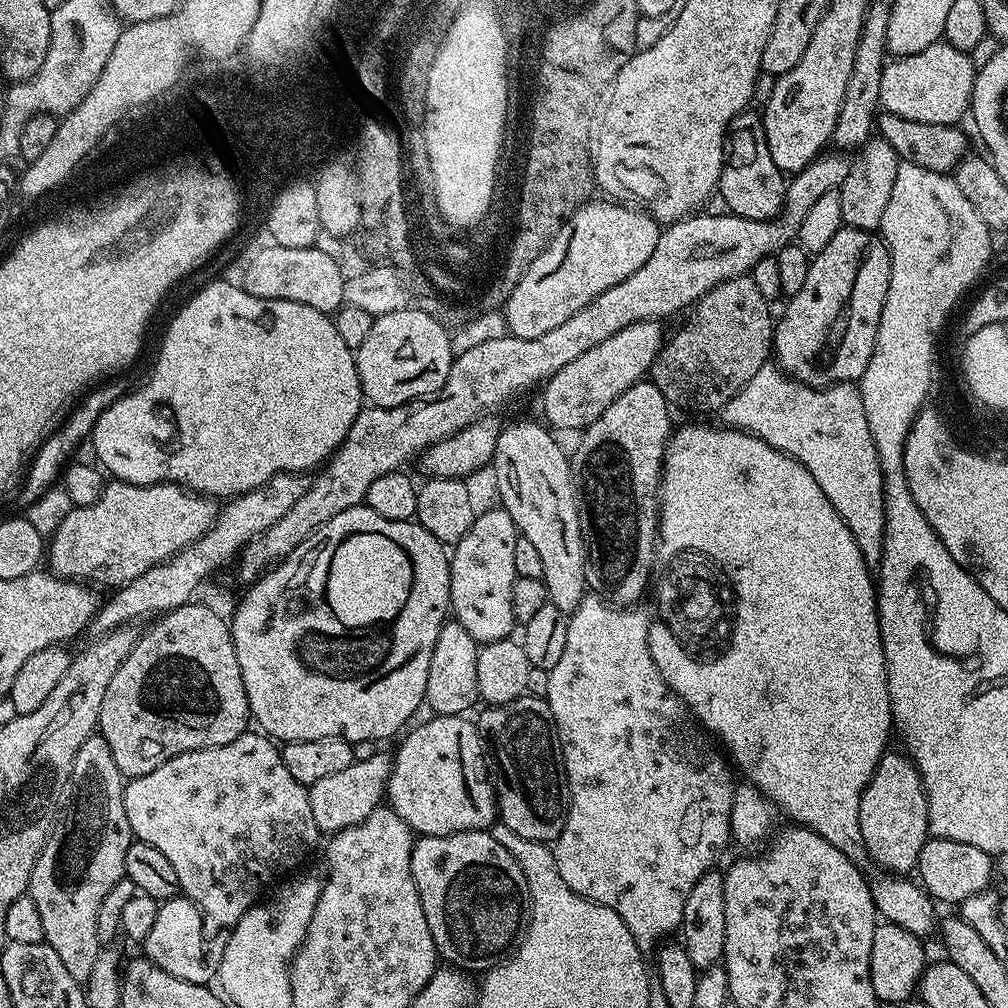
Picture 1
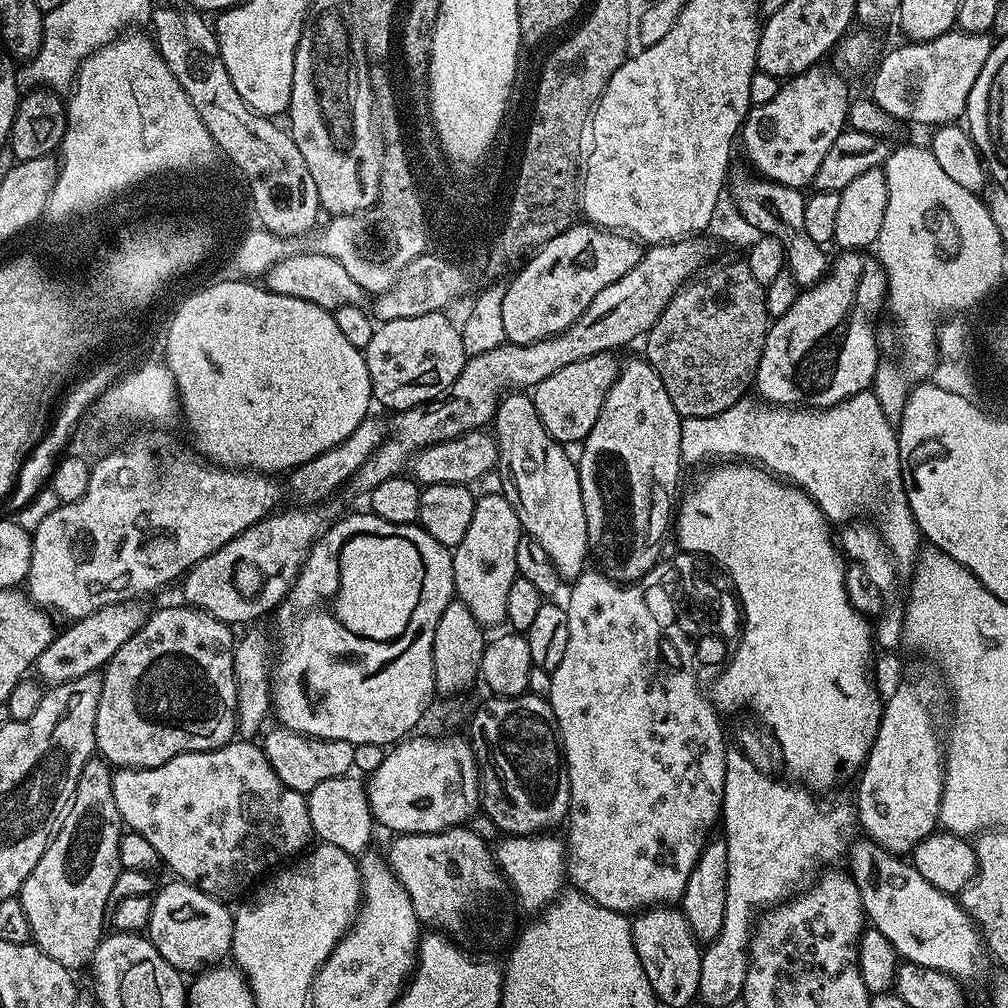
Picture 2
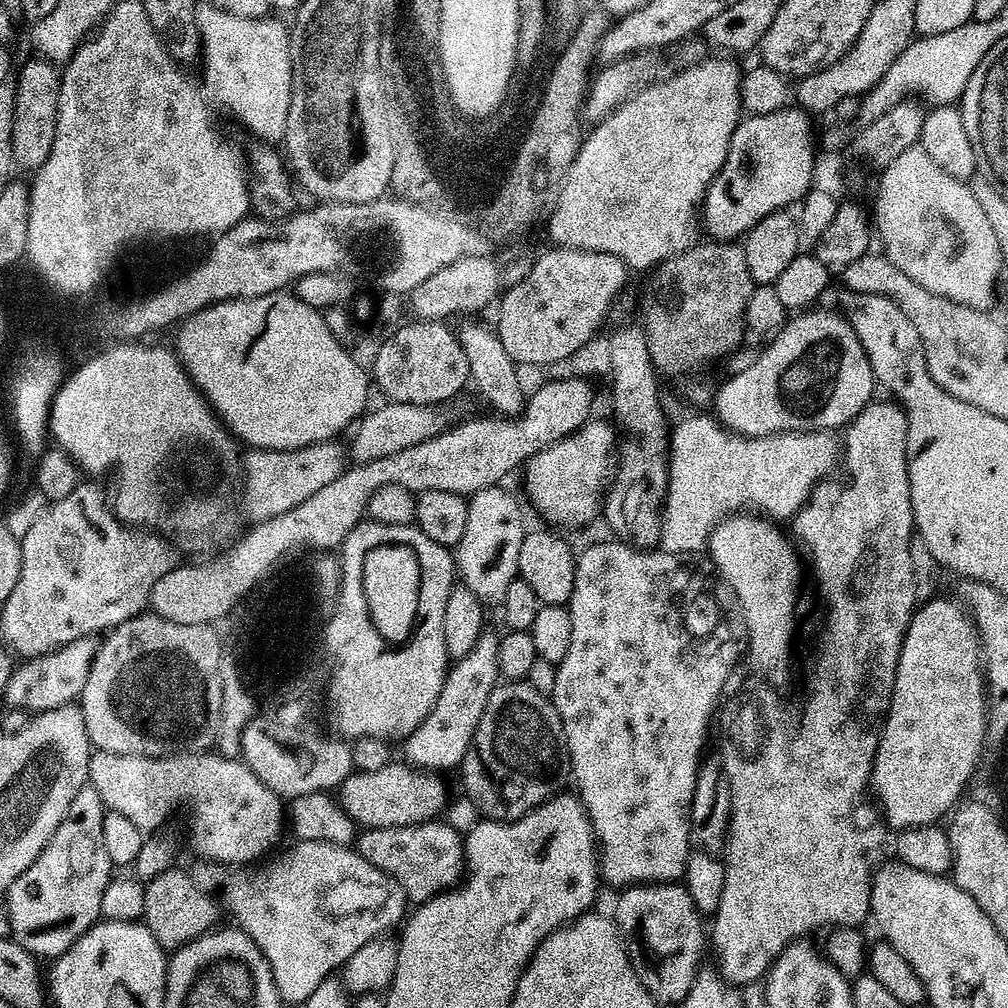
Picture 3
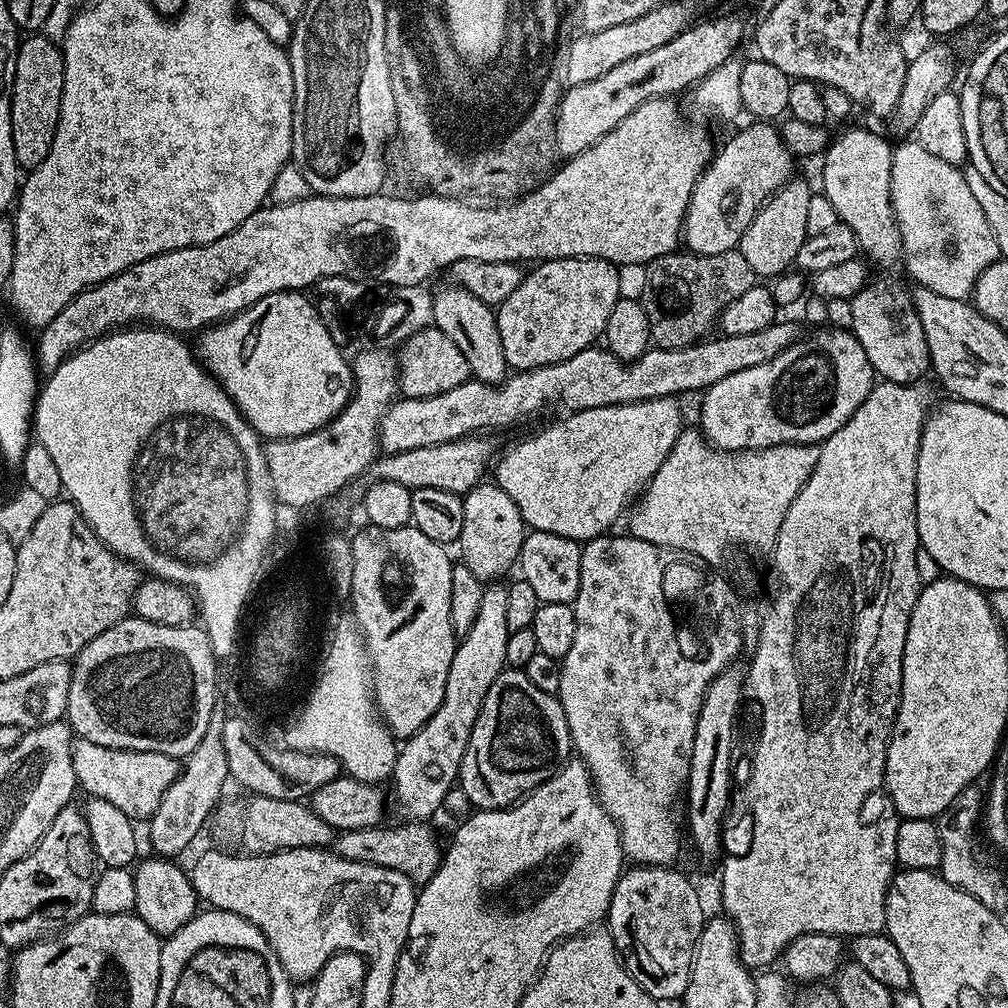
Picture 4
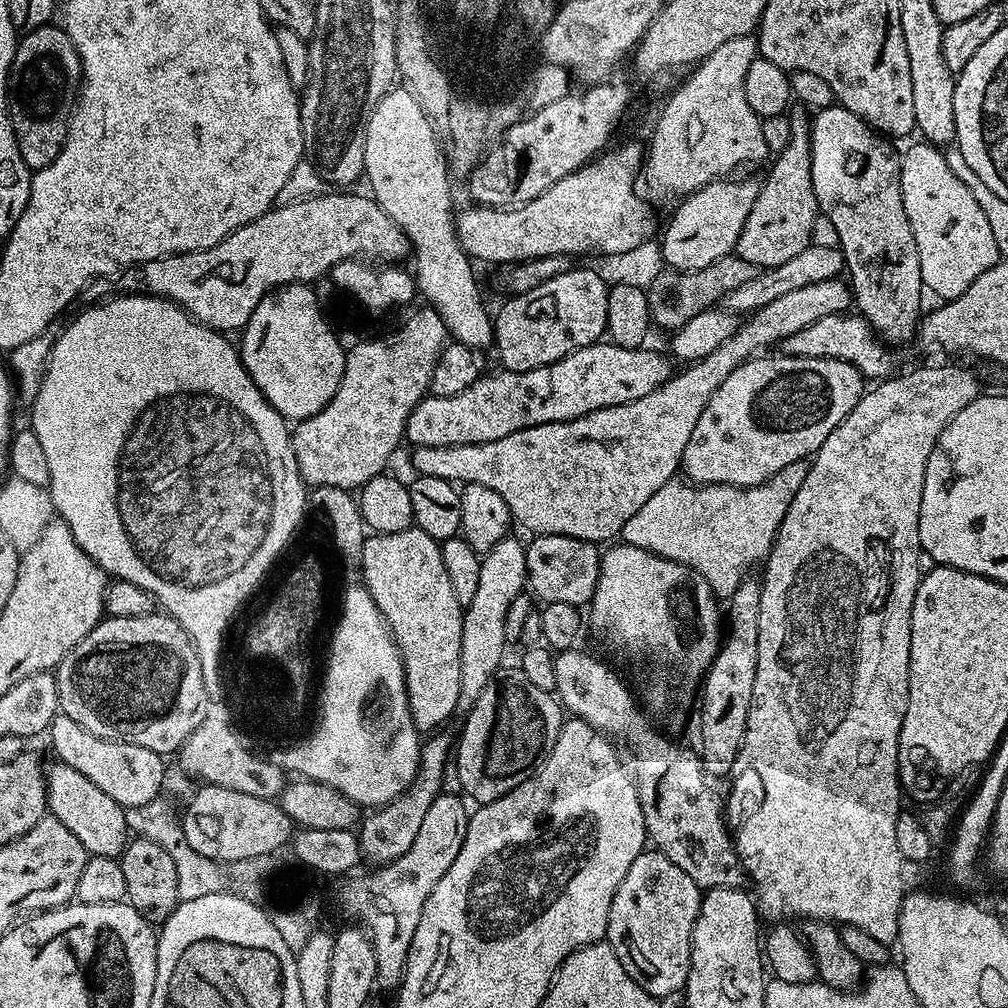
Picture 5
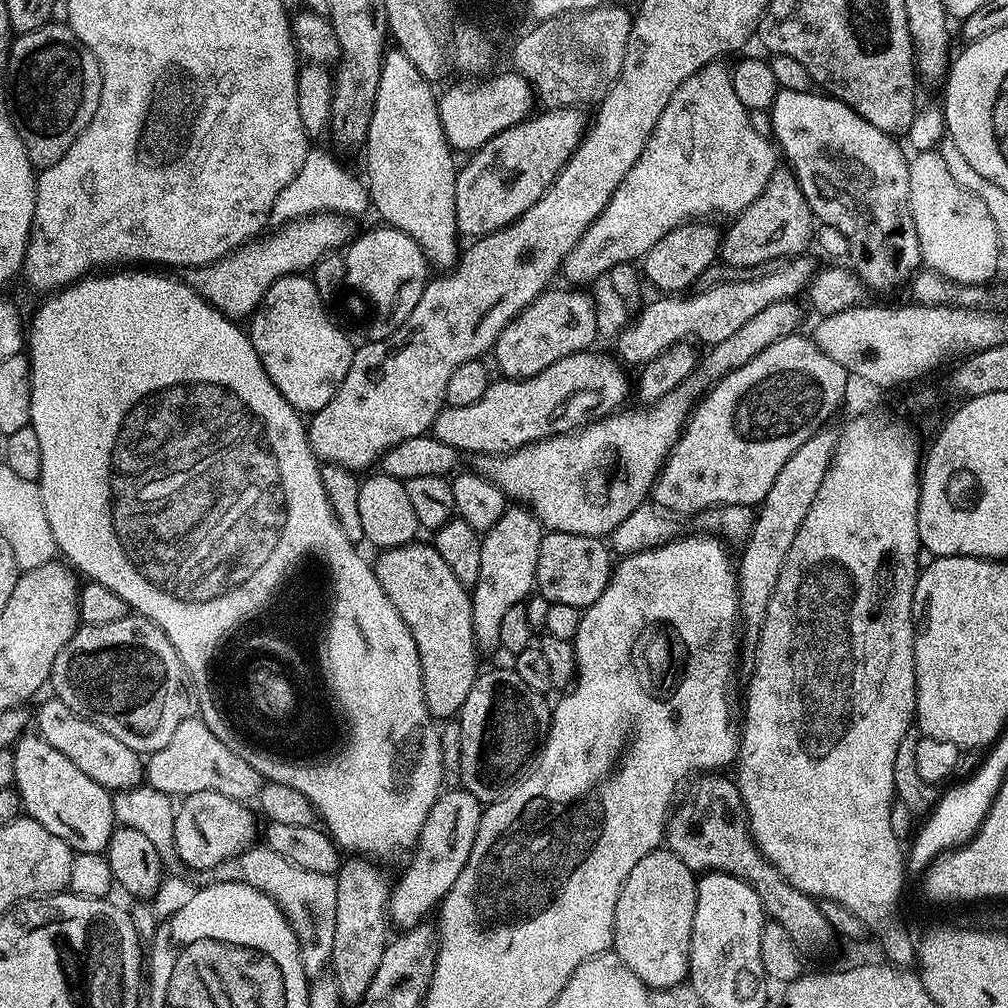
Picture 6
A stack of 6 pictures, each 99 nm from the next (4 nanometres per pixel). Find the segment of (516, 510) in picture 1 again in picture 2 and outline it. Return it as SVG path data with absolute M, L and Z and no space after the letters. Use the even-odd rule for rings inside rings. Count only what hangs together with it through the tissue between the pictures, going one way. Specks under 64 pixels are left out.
M512 390L501 395L496 405L496 415L490 421L496 427L494 439L498 457L498 473L500 472L499 491L514 506L514 514L518 514L523 535L532 536L534 542L540 543L546 554L550 554L550 562L554 562L554 570L558 570L561 581L577 580L586 571L588 535L586 534L586 509L582 506L582 486L580 485L580 469L577 461L568 457L569 449L560 444L542 426L531 395L520 390Z

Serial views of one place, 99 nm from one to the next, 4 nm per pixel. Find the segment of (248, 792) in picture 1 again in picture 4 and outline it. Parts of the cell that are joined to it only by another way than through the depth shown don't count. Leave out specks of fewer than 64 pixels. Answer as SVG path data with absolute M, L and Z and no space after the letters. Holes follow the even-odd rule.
M77 739L72 745L72 757L77 785L83 791L85 788L89 797L118 806L122 814L136 822L147 821L155 814L163 794L178 775L177 761L166 754L107 748L89 740Z

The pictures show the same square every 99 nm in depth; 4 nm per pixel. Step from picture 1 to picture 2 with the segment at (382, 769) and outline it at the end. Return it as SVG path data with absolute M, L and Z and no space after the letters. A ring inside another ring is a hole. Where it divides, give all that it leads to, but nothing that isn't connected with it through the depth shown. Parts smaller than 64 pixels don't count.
M359 775L326 778L326 782L318 782L318 786L314 786L314 790L310 790L306 795L312 835L317 841L338 846L338 850L353 854L363 853L367 849L364 847L372 840L374 821L368 805L368 789Z

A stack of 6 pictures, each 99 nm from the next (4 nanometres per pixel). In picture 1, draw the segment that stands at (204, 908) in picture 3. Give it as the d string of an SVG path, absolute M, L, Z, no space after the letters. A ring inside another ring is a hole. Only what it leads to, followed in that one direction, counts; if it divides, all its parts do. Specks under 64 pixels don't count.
M181 894L172 900L165 900L158 910L158 919L154 922L150 934L142 942L143 955L153 960L158 967L182 978L186 982L208 984L217 979L219 962L222 961L224 940L207 940L204 937L206 921L196 904Z

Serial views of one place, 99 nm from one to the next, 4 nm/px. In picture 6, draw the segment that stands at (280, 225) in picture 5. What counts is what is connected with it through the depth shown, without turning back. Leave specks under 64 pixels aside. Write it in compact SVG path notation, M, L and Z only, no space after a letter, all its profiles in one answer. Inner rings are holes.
M320 212L316 216L303 216L300 220L277 227L273 236L261 235L234 249L213 264L193 268L187 273L186 283L208 304L237 322L251 317L266 294L268 287L283 276L307 273L328 253L335 253L349 243L353 235L347 219L333 212Z

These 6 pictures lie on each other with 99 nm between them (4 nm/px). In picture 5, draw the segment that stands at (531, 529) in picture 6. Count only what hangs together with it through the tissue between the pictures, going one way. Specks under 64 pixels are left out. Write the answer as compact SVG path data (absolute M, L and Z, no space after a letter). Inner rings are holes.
M505 536L491 550L483 553L478 570L478 590L463 609L459 707L464 710L472 707L478 694L486 690L488 683L505 663L504 647L509 643L504 629L506 610L510 610L510 602L525 591L528 583L525 545L519 544L514 536Z

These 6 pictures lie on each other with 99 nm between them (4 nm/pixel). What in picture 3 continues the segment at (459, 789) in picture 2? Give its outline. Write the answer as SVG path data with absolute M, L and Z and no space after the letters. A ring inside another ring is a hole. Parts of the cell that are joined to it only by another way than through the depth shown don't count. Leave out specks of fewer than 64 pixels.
M386 762L373 772L353 771L351 776L344 779L338 789L340 807L344 809L350 819L361 829L389 828L390 826L406 826L407 824L425 824L428 820L435 820L445 811L449 803L448 788L443 784L441 777L435 772L422 768L413 768L407 762L392 764Z

